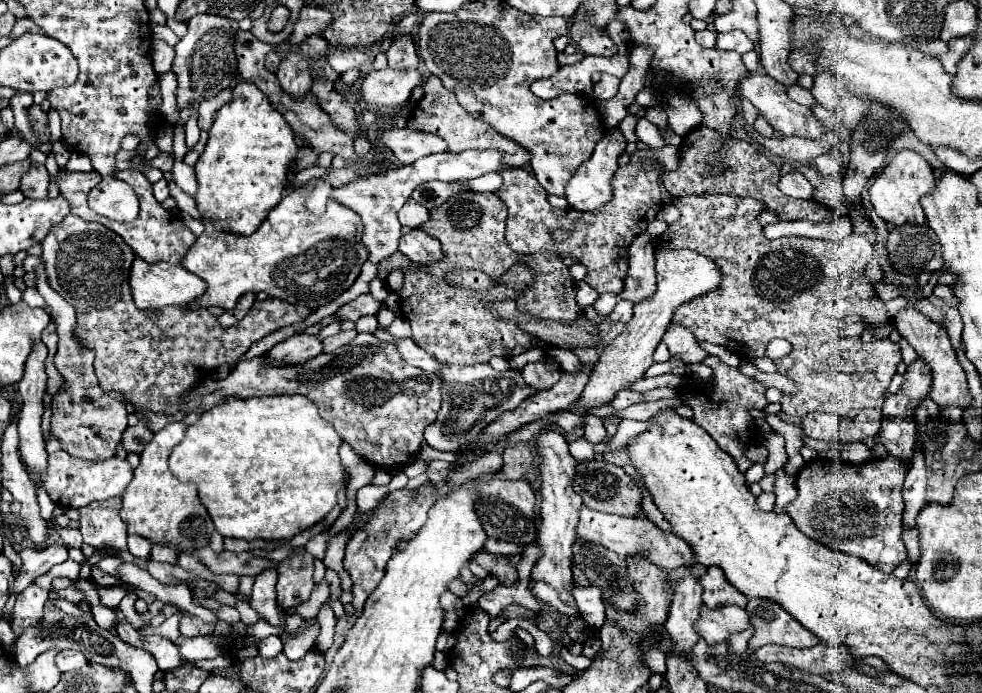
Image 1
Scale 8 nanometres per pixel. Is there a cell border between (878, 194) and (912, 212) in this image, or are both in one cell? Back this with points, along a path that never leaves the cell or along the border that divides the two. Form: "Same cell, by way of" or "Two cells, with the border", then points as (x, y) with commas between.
Same cell, by way of (895, 200)

